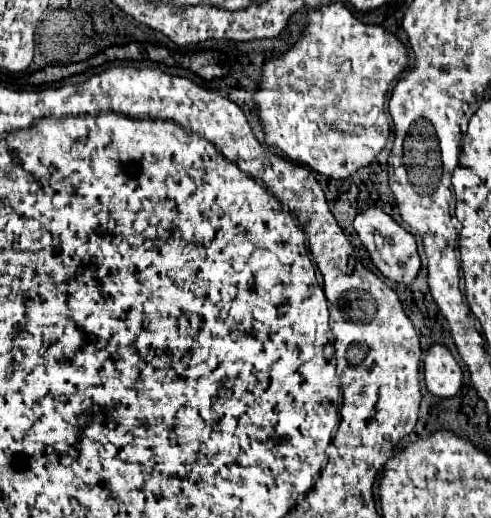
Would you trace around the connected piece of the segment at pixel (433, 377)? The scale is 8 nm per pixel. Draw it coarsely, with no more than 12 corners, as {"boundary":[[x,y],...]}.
{"boundary":[[442,344],[424,358],[426,388],[454,396],[462,368]]}

